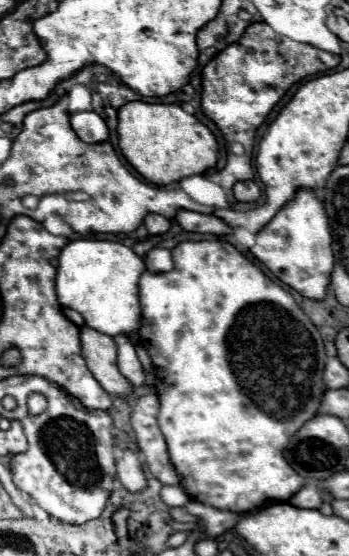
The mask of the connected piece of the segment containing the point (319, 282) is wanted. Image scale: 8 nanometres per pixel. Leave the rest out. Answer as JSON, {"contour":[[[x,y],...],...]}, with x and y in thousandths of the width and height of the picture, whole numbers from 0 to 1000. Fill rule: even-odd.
{"contour":[[[857,338],[845,353],[771,396],[771,403],[731,421],[731,439],[713,453],[862,532],[926,540],[954,486],[954,450],[931,371],[903,342]]]}

